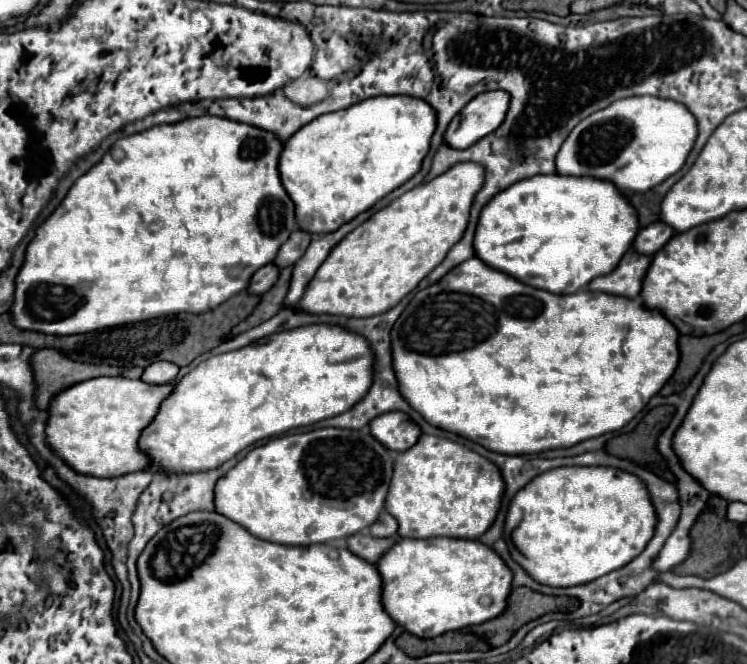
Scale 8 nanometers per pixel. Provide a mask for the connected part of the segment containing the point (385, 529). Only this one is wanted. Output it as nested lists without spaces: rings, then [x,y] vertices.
[[[382,511],[378,521],[370,527],[370,535],[376,537],[392,537],[396,531],[398,531],[398,521],[388,511]]]

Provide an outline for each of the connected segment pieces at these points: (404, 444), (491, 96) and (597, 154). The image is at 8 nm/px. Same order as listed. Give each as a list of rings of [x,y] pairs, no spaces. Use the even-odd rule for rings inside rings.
[[[402,411],[380,415],[374,423],[370,423],[370,431],[384,447],[392,451],[406,451],[420,437],[420,427]]]
[[[486,91],[474,97],[448,125],[446,143],[454,149],[468,149],[500,127],[510,107],[506,91]]]
[[[652,95],[626,97],[574,127],[558,151],[556,169],[562,175],[590,175],[612,181],[624,193],[644,193],[682,169],[696,137],[696,117],[686,105]]]

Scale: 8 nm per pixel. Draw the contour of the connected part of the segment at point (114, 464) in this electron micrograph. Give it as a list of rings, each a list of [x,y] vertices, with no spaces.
[[[98,377],[88,379],[86,383],[78,383],[70,387],[70,391],[62,391],[58,399],[54,399],[50,407],[50,421],[48,421],[48,439],[50,447],[54,447],[62,459],[66,459],[78,473],[88,473],[94,477],[120,477],[136,471],[148,471],[152,461],[146,453],[140,451],[138,439],[140,433],[154,421],[160,403],[170,397],[174,391],[174,383],[152,385],[144,383],[142,379],[126,379],[126,377]]]

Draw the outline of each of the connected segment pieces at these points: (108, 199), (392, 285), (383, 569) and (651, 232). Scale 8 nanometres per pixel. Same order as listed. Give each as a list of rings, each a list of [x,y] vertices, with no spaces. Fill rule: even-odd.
[[[214,115],[192,117],[172,125],[156,125],[142,133],[118,139],[112,145],[112,151],[108,151],[100,163],[96,163],[88,173],[84,173],[72,185],[72,189],[68,191],[60,207],[38,227],[36,237],[30,241],[26,249],[26,263],[22,265],[22,271],[18,273],[14,307],[12,307],[14,321],[18,323],[18,327],[28,331],[40,331],[48,335],[76,335],[76,333],[88,333],[88,331],[106,329],[114,325],[146,321],[152,317],[162,317],[162,315],[170,315],[178,311],[204,313],[228,301],[232,295],[244,291],[250,283],[250,277],[260,267],[274,261],[280,245],[298,227],[294,217],[294,203],[280,183],[278,157],[282,153],[282,147],[284,143],[272,131],[246,125],[240,121],[232,121],[226,117],[214,117]]]
[[[456,163],[446,173],[410,189],[374,213],[332,249],[308,283],[298,309],[346,317],[370,317],[392,309],[462,239],[474,195],[480,191],[484,175],[486,169],[480,163]]]
[[[400,539],[388,555],[378,561],[378,571],[384,579],[384,609],[398,625],[416,637],[438,637],[446,631],[490,621],[506,609],[512,591],[510,567],[492,547],[478,539]]]
[[[656,221],[638,233],[638,237],[634,239],[634,249],[646,255],[654,255],[670,241],[672,235],[674,235],[674,229],[670,225]]]

